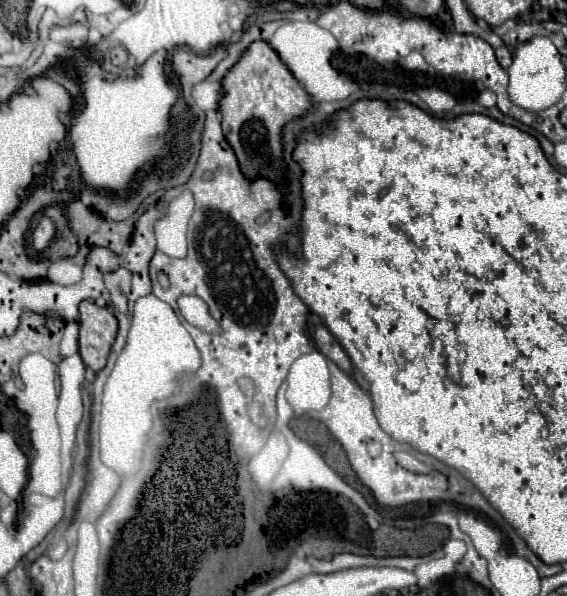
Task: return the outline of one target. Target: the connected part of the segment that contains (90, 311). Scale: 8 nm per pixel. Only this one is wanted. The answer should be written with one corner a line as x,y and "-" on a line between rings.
81,302
79,306
79,352
83,362
99,372
107,364
107,356
117,336
117,318
109,308
101,308
95,302

